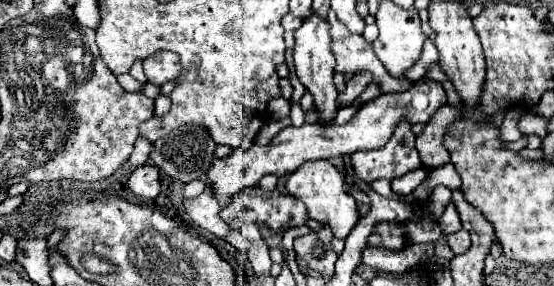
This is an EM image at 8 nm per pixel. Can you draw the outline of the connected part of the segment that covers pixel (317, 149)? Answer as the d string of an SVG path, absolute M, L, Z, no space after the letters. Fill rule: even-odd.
M420 79L416 81L408 91L404 93L384 93L372 101L366 101L358 113L342 127L338 125L308 125L304 123L302 127L286 127L282 129L270 145L260 147L252 145L246 151L234 149L230 155L222 159L214 159L212 167L208 169L206 181L210 189L214 191L216 197L226 197L226 195L236 195L242 187L254 187L264 175L288 175L294 173L302 163L306 161L316 161L316 159L332 159L332 157L344 157L352 155L356 151L364 149L378 149L380 145L386 145L388 139L392 137L394 129L398 127L400 121L408 121L410 125L416 123L426 123L438 107L446 103L446 91L432 79Z

